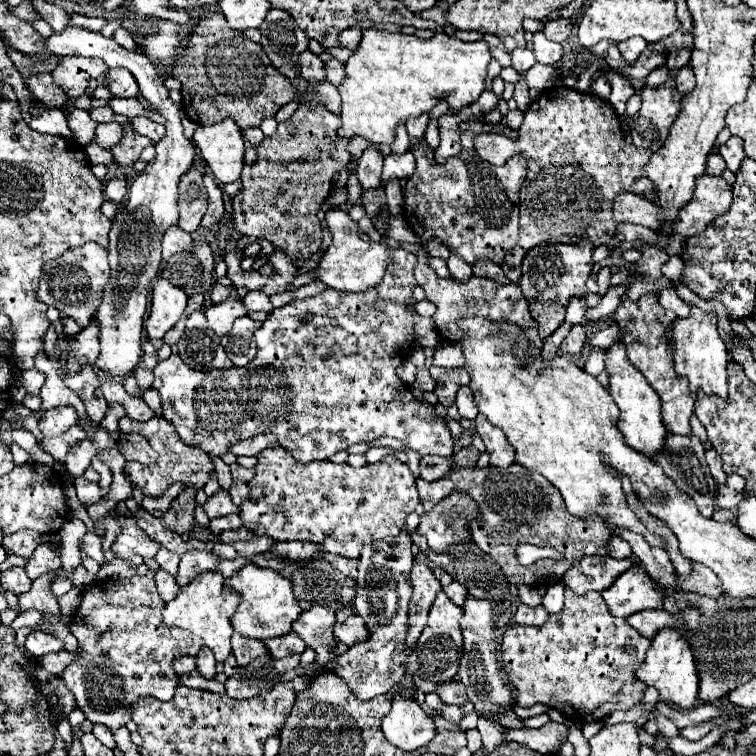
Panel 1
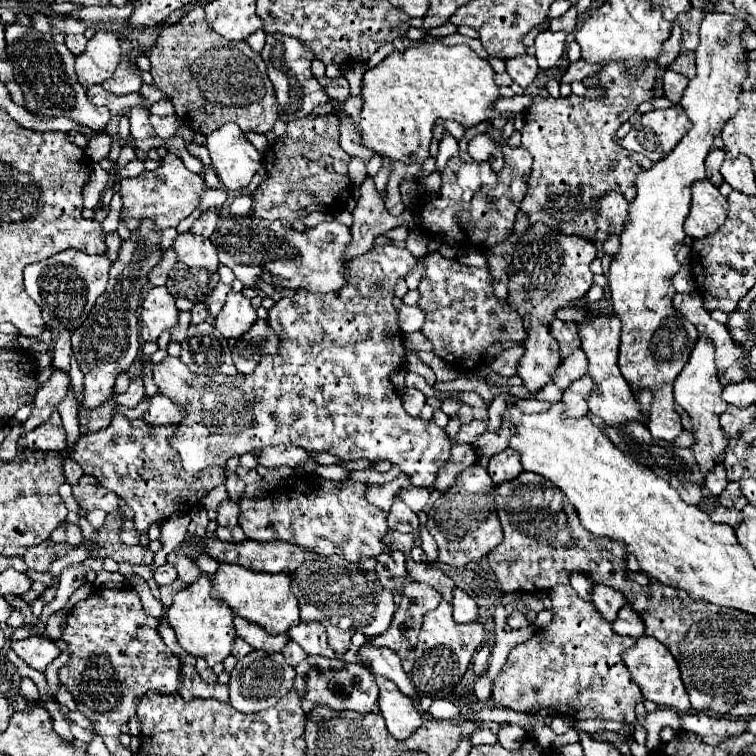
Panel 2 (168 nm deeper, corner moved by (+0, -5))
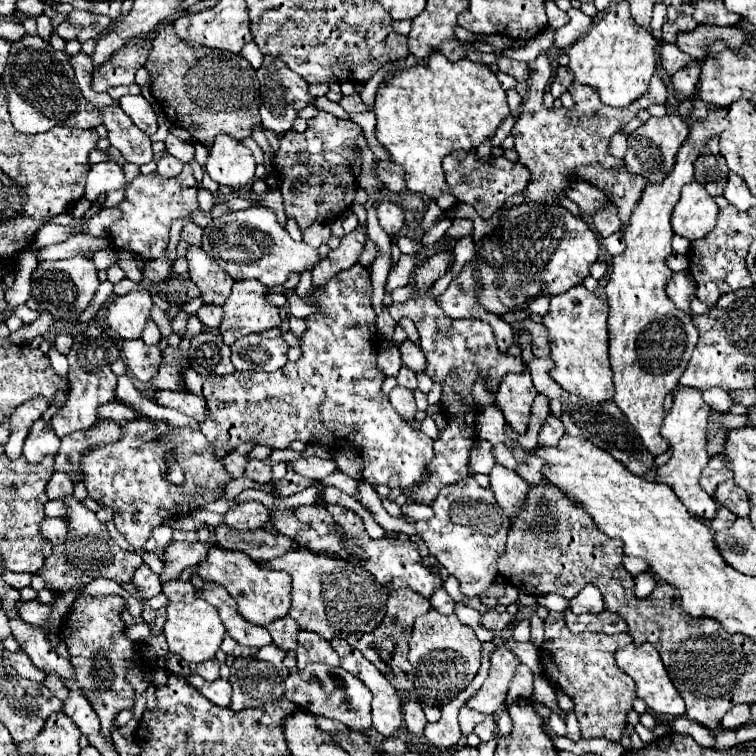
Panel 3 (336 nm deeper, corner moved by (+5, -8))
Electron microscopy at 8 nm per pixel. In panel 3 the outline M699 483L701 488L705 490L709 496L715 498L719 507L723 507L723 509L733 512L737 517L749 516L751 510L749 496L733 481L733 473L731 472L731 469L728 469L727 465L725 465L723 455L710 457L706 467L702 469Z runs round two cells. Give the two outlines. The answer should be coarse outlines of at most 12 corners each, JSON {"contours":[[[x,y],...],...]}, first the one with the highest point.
{"contours":[[[723,455],[711,456],[700,486],[714,497],[721,482],[733,479]],[[733,479],[716,487],[719,507],[737,517],[749,516],[749,496]]]}

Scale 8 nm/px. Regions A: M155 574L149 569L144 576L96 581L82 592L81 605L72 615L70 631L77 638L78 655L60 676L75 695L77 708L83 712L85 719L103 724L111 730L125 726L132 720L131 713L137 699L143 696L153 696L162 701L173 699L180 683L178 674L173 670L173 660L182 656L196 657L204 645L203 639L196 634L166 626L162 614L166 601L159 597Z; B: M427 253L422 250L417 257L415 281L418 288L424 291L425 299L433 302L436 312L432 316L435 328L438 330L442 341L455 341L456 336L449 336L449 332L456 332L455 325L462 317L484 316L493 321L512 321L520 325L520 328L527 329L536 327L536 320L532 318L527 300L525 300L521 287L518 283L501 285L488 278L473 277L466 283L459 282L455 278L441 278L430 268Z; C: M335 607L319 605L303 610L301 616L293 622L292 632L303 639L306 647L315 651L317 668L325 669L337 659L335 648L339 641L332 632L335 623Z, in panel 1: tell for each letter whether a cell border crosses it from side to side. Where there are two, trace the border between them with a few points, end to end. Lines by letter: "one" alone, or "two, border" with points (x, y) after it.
A: one
B: one
C: one

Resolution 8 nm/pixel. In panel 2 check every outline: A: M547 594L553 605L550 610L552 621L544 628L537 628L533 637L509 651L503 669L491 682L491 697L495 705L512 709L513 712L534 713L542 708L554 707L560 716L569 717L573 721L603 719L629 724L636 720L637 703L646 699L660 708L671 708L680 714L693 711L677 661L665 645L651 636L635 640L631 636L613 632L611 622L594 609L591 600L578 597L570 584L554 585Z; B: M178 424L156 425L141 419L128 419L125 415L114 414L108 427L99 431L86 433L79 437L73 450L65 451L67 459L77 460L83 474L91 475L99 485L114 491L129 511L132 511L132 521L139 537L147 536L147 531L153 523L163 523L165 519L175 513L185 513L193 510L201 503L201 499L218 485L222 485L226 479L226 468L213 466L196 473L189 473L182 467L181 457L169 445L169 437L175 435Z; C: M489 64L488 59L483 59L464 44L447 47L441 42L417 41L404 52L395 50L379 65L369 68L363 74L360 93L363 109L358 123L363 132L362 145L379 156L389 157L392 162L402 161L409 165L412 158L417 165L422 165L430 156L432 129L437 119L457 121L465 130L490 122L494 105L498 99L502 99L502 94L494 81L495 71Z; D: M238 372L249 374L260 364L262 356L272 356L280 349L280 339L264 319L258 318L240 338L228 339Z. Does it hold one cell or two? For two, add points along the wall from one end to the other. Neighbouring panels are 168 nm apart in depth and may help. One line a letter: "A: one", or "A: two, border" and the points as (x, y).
A: two, border (636, 640), (621, 654), (621, 658), (631, 677), (638, 685), (644, 699)
B: one
C: one
D: one

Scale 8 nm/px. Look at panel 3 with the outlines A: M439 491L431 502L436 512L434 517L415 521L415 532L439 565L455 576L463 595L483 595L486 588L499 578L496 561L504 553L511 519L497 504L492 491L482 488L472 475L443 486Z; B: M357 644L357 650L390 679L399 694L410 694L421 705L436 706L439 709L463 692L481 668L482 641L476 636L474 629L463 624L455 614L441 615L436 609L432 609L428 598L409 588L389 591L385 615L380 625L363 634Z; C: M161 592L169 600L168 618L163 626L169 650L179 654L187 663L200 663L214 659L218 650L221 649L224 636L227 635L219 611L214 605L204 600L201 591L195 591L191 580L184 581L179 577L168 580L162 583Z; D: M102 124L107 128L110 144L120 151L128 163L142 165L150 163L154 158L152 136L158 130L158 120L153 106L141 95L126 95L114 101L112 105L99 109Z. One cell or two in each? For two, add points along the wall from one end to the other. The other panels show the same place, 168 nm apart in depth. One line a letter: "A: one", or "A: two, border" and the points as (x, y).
A: one
B: two, border (431, 609), (421, 613), (412, 624), (407, 653), (407, 660), (413, 672), (410, 693)
C: two, border (195, 591), (193, 599), (188, 602), (169, 602)
D: two, border (119, 101), (120, 107), (131, 121), (148, 137)

